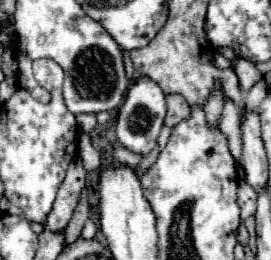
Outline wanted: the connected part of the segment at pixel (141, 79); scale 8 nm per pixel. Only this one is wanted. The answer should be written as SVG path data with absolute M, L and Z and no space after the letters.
M139 75L135 83L129 87L123 105L119 107L119 117L117 117L117 127L115 127L119 143L127 147L129 151L147 155L157 143L159 131L163 127L165 111L167 111L167 103L165 103L165 93L161 91L161 87L147 75Z

